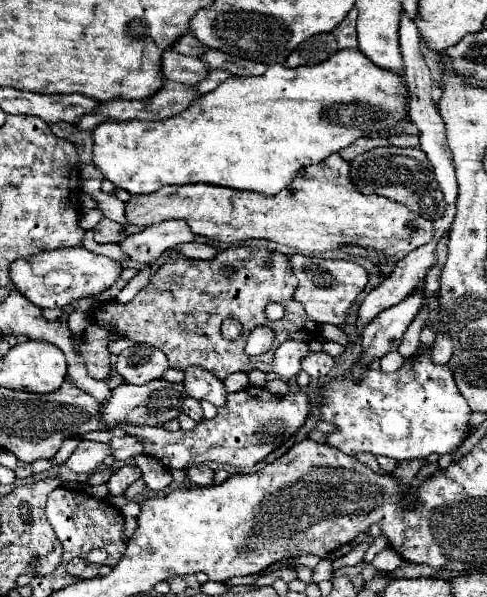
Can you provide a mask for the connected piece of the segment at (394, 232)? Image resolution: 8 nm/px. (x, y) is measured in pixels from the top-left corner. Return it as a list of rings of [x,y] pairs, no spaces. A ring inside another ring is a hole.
[[[339,154],[325,158],[321,164],[303,168],[291,186],[277,196],[261,196],[257,192],[241,192],[209,184],[165,186],[153,194],[133,196],[125,204],[125,214],[135,226],[185,220],[197,236],[227,244],[263,238],[293,246],[307,254],[333,252],[341,246],[361,246],[369,250],[365,260],[375,266],[389,260],[397,264],[411,250],[433,238],[433,222],[389,198],[363,196],[357,192],[349,178],[349,164]]]

